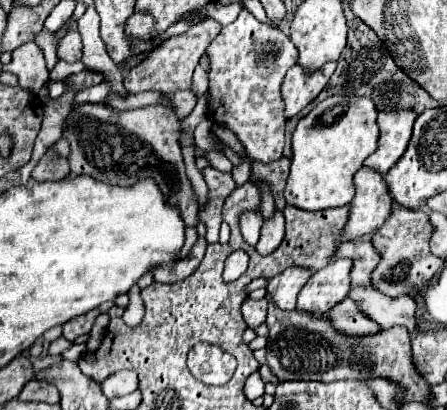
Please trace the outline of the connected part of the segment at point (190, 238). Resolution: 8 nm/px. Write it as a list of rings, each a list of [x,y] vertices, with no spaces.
[[[186,227],[185,243],[184,246],[182,247],[182,250],[178,252],[178,260],[180,260],[181,258],[185,258],[188,255],[189,250],[192,248],[197,239],[198,239],[197,229],[194,227]]]

